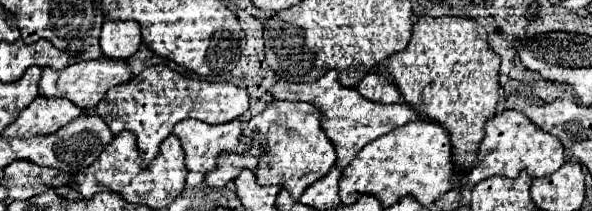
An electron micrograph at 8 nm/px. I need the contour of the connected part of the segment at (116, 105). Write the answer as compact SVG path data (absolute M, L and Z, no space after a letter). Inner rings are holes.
M166 64L150 66L132 80L110 88L96 106L96 114L102 116L102 120L106 120L114 134L122 130L130 130L136 134L138 150L144 164L148 164L158 154L162 140L168 134L172 134L172 128L180 120L196 118L206 124L224 124L234 118L240 118L246 110L248 110L246 90L228 82L194 80L190 76L170 70Z

